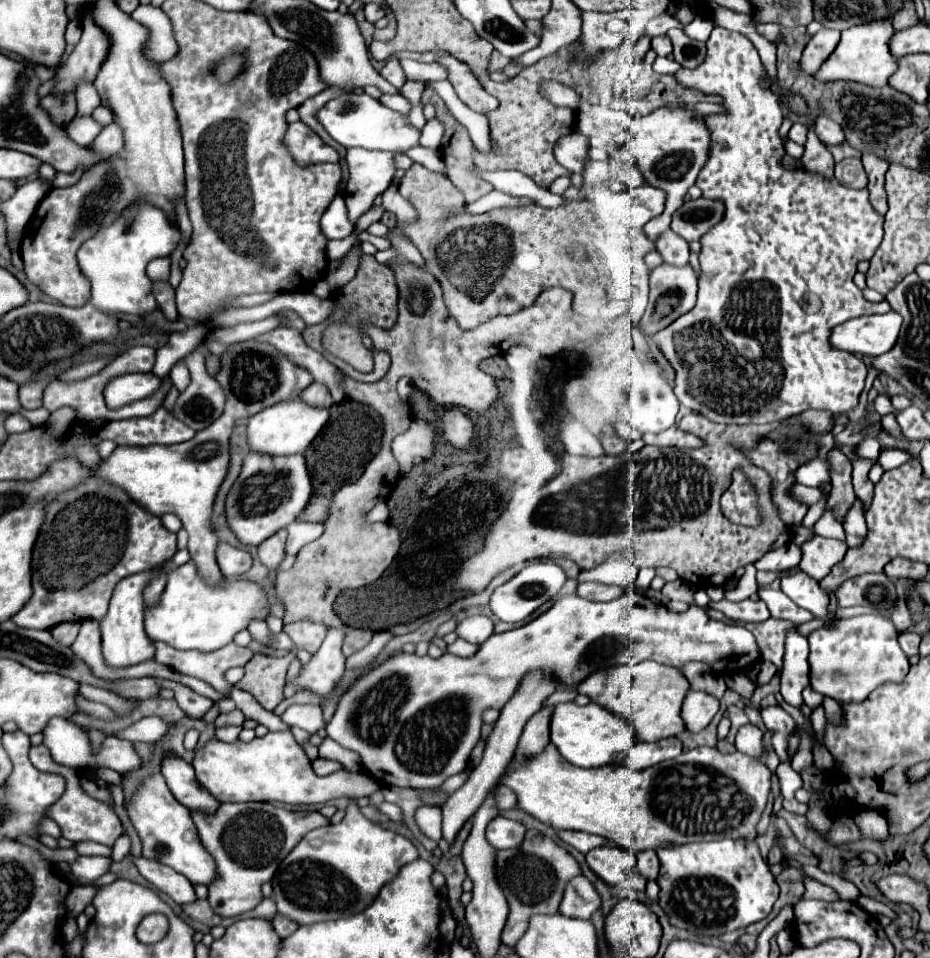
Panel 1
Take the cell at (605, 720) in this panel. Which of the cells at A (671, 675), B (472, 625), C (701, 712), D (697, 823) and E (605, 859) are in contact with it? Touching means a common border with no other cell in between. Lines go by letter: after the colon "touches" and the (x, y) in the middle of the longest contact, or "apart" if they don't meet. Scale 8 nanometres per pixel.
A: touches (620, 717)
B: apart
C: apart
D: touches (581, 766)
E: apart

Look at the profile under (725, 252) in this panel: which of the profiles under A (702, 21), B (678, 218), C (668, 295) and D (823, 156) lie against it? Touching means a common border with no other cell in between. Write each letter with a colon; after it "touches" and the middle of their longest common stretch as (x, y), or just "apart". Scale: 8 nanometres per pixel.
A: touches (711, 33)
B: touches (722, 216)
C: touches (684, 312)
D: touches (817, 174)

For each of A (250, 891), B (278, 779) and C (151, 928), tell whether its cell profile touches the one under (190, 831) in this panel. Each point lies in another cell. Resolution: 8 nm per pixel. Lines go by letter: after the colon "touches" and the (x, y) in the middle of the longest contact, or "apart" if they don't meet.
A: touches (205, 848)
B: apart
C: apart

